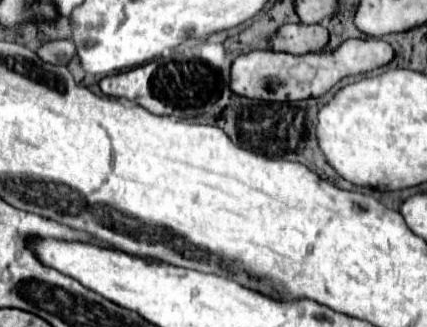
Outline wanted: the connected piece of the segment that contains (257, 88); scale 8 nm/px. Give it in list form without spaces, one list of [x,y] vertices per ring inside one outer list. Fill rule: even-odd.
[[[347,40],[335,52],[327,54],[303,54],[293,56],[287,52],[275,50],[253,50],[235,58],[231,66],[231,82],[229,88],[237,96],[245,96],[251,100],[265,100],[265,102],[295,102],[305,98],[317,98],[329,92],[341,78],[371,72],[375,68],[387,66],[395,58],[393,48],[383,40]]]

